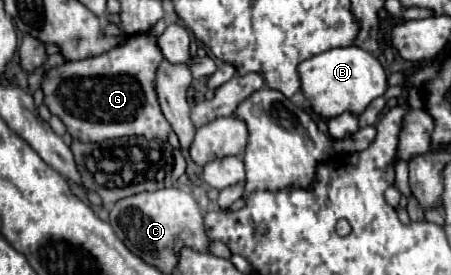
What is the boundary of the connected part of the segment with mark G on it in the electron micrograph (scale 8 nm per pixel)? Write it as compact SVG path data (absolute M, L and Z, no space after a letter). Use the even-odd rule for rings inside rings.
M131 35L103 55L51 67L41 81L45 95L43 103L65 123L71 137L81 143L101 143L131 135L141 135L151 141L167 141L171 125L161 113L155 91L157 67L161 61L163 53L155 35Z

